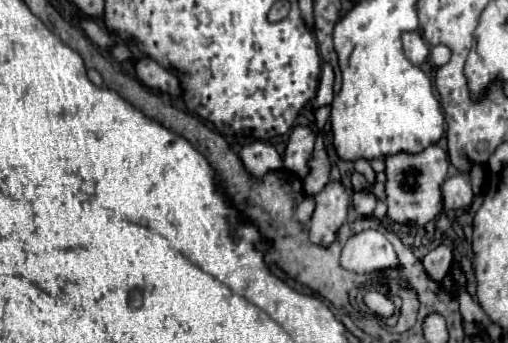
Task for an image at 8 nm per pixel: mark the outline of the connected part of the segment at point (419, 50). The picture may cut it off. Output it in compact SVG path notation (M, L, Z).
M419 31L403 33L403 51L405 51L405 57L415 65L425 63L425 59L429 57L429 45L419 35Z

